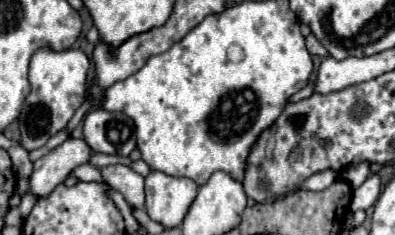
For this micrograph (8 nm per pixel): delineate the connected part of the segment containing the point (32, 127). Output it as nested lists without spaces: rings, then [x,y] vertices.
[[[38,49],[30,61],[30,85],[32,91],[26,97],[26,109],[22,109],[20,123],[20,145],[28,151],[40,149],[46,145],[50,135],[64,129],[76,109],[84,103],[88,93],[88,71],[90,61],[82,49]]]

